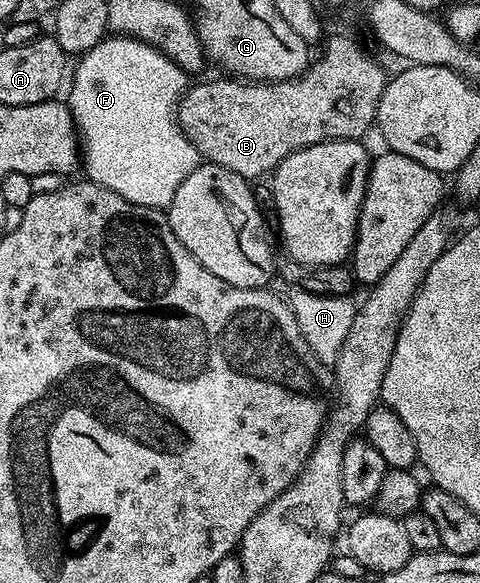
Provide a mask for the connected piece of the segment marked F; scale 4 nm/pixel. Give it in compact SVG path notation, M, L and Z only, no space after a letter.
M106 36L88 52L76 59L71 81L67 86L67 105L77 126L79 145L83 155L84 177L99 184L131 204L165 210L175 196L179 184L195 172L202 161L195 144L181 130L177 122L176 105L190 85L190 75L179 68L162 50L136 36Z

